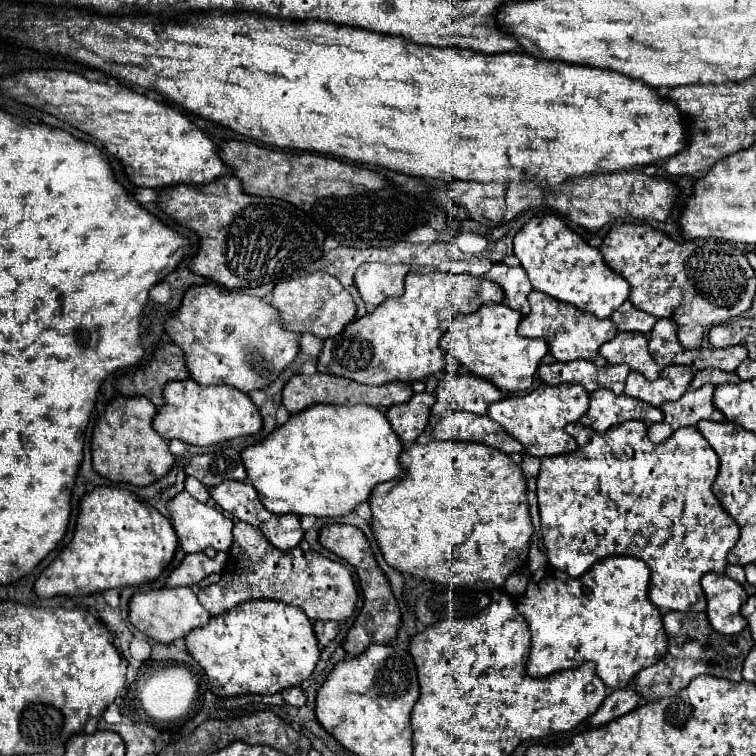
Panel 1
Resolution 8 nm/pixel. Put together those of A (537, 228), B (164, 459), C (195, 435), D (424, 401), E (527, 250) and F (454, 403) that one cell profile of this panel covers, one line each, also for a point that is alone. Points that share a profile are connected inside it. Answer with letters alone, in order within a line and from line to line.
A E
B
C
D
F

